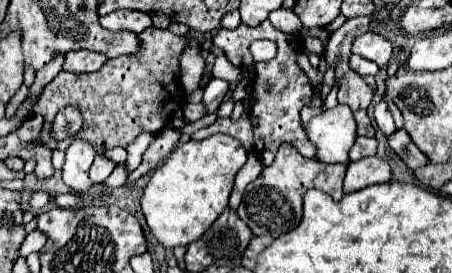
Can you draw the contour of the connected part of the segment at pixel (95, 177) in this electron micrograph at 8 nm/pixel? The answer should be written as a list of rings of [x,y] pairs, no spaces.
[[[98,154],[98,156],[95,156],[94,162],[90,167],[89,177],[95,184],[102,183],[102,180],[108,178],[114,168],[116,168],[114,162],[110,162],[106,156]]]

